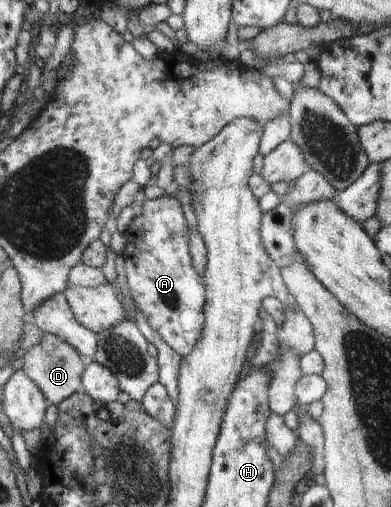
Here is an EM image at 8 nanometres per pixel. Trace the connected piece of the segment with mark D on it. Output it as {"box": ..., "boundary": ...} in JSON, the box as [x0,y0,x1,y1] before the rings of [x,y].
{"box":[22,332,86,405],"boundary":[[[43,332],[43,334],[42,342],[36,344],[34,348],[26,350],[23,355],[22,370],[30,376],[30,380],[34,380],[34,384],[40,388],[47,402],[57,405],[62,400],[66,400],[72,394],[82,390],[81,376],[86,363],[70,344],[66,344],[64,340],[60,340],[58,336],[53,334],[48,334],[48,332]]]}

